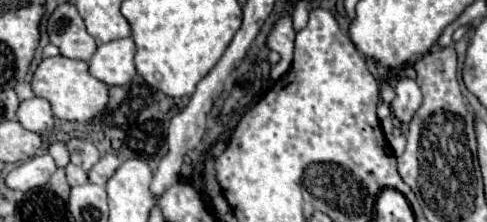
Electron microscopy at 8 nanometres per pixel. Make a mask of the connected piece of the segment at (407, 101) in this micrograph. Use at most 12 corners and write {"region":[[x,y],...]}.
{"region":[[400,78],[392,112],[410,122],[422,104],[422,92],[412,78]]}

